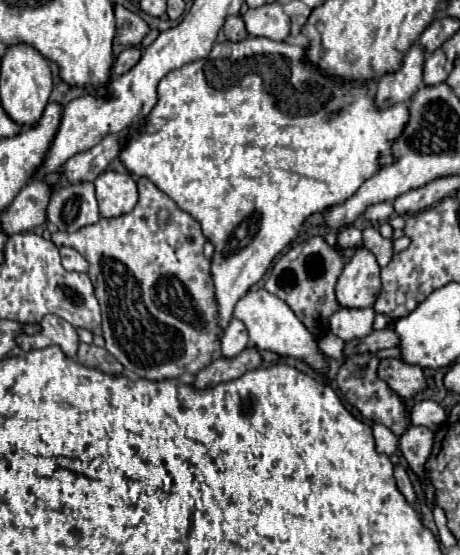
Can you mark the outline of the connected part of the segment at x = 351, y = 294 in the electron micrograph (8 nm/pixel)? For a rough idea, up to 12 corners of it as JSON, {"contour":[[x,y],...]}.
{"contour":[[357,247],[337,281],[345,309],[373,307],[375,255]]}

